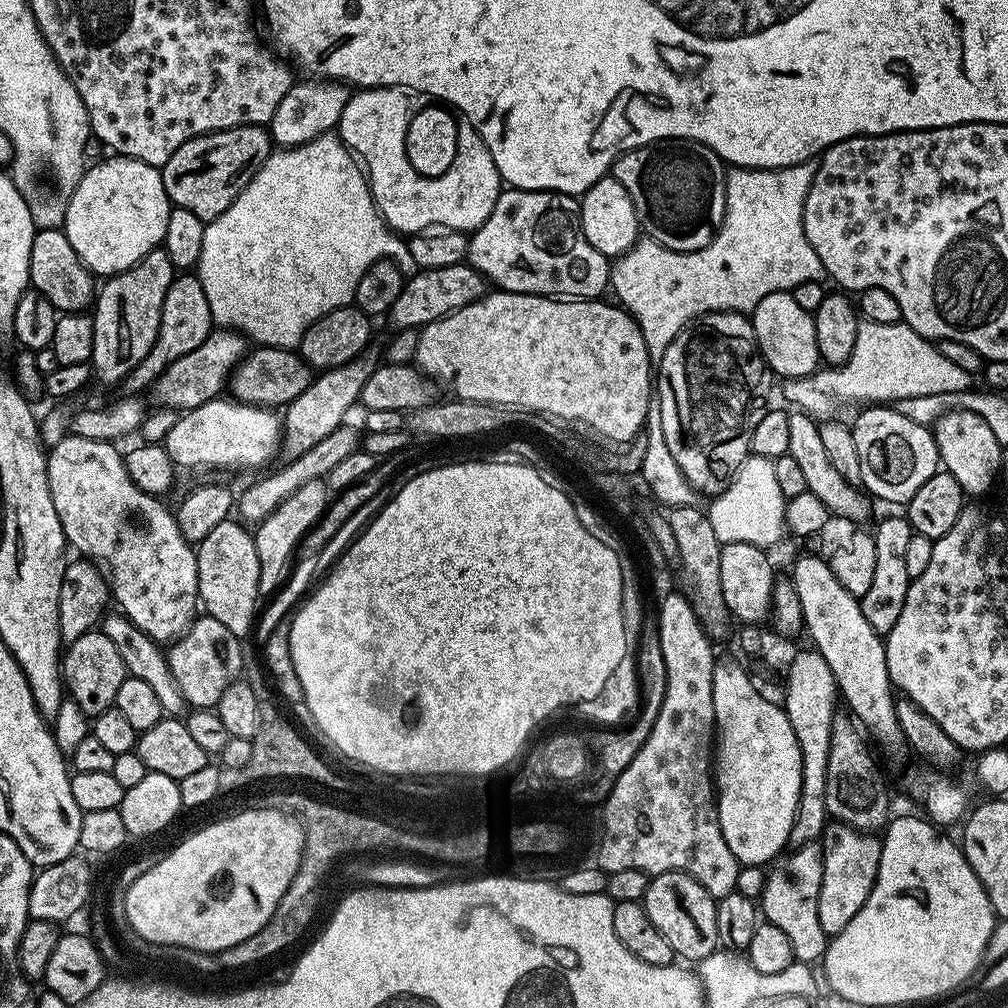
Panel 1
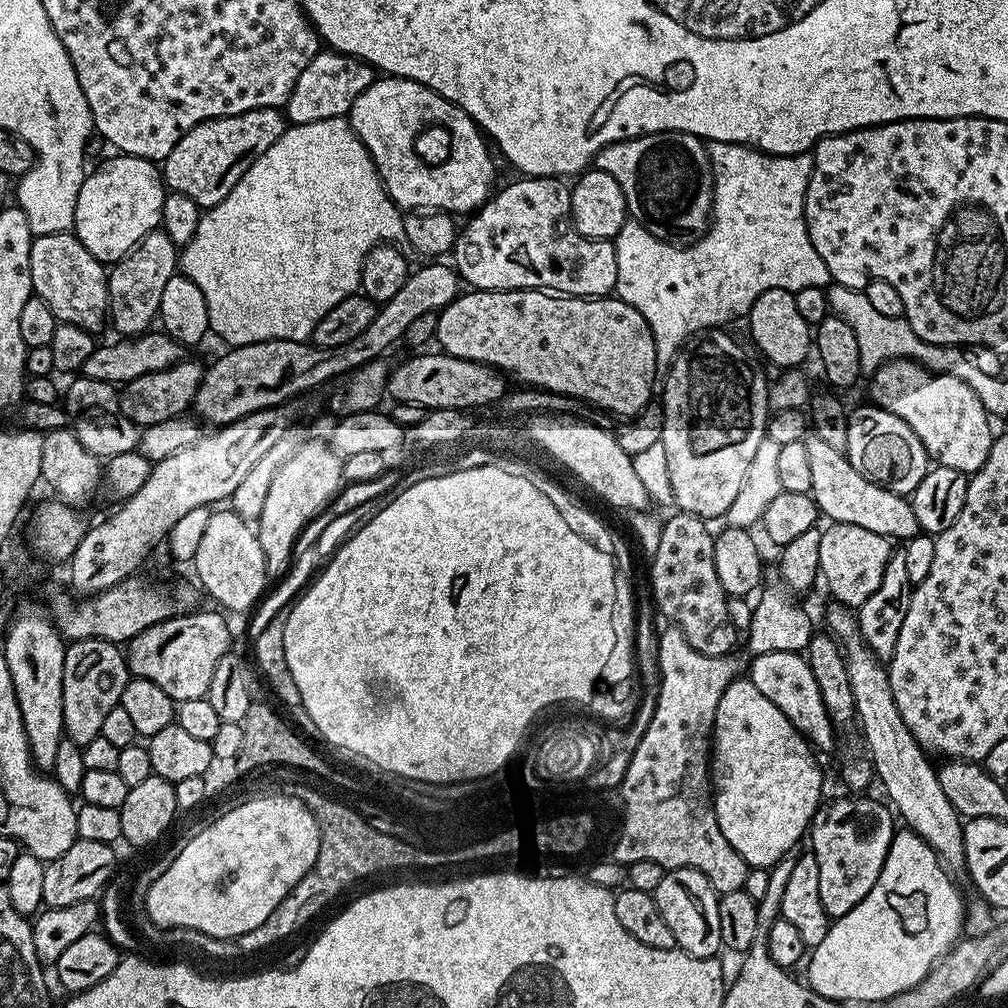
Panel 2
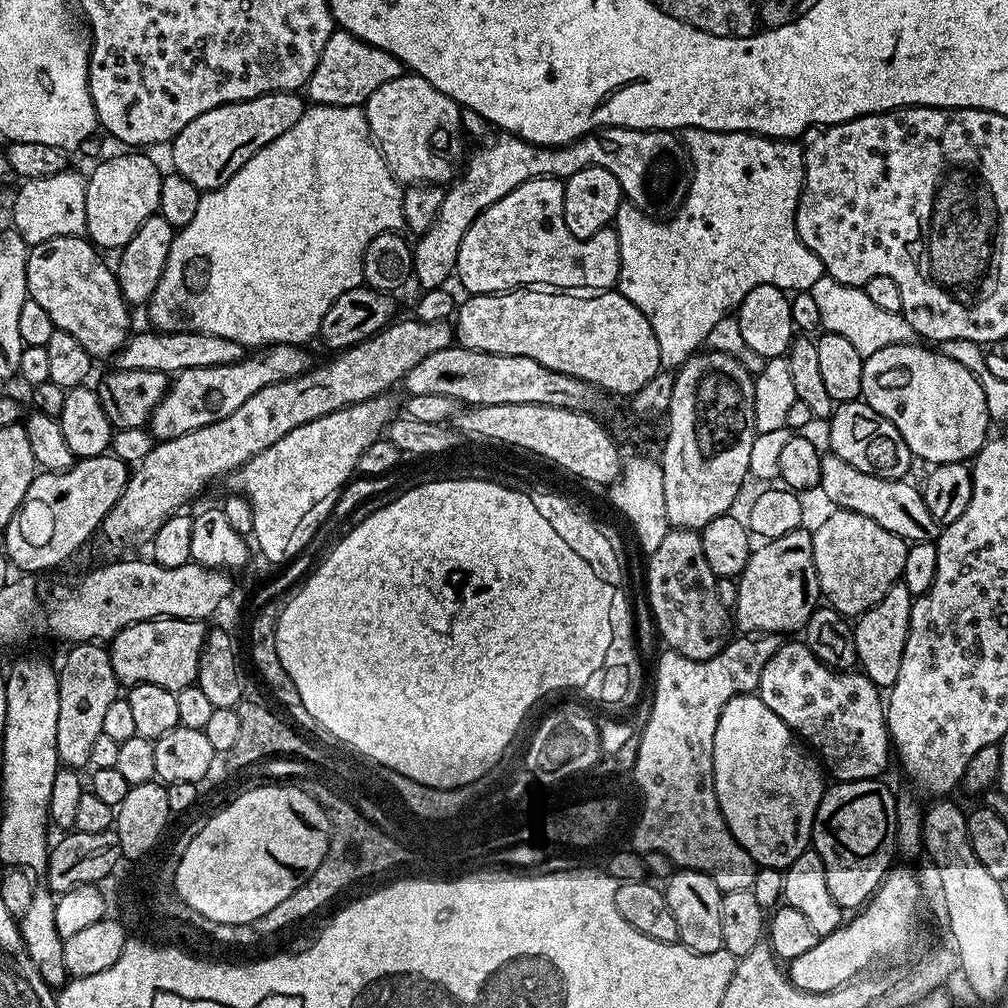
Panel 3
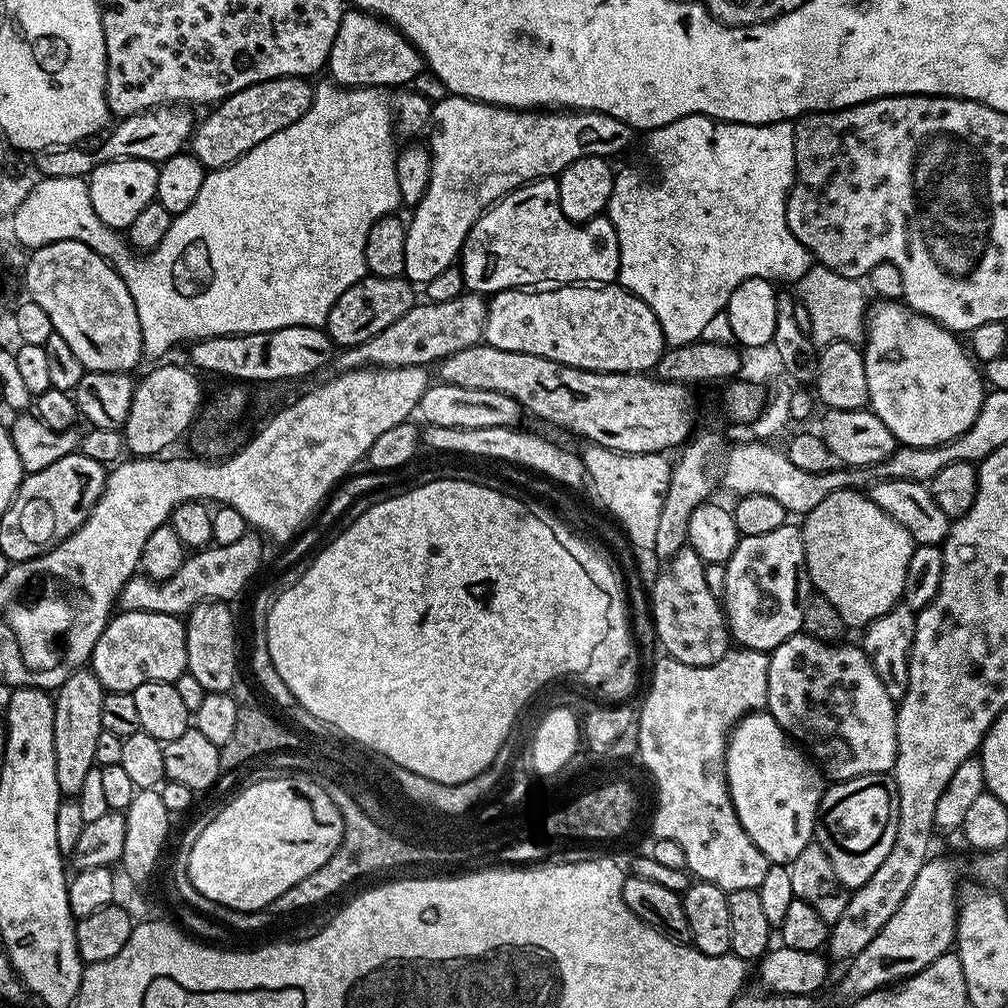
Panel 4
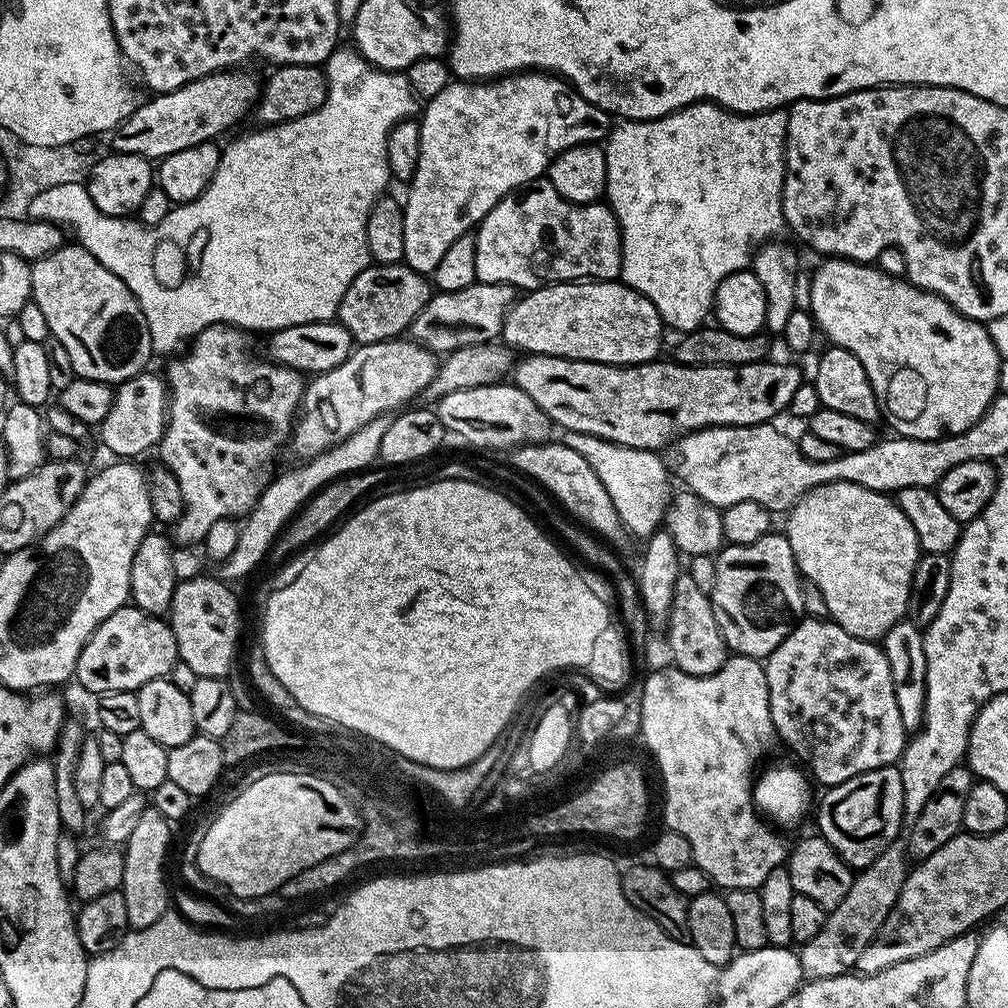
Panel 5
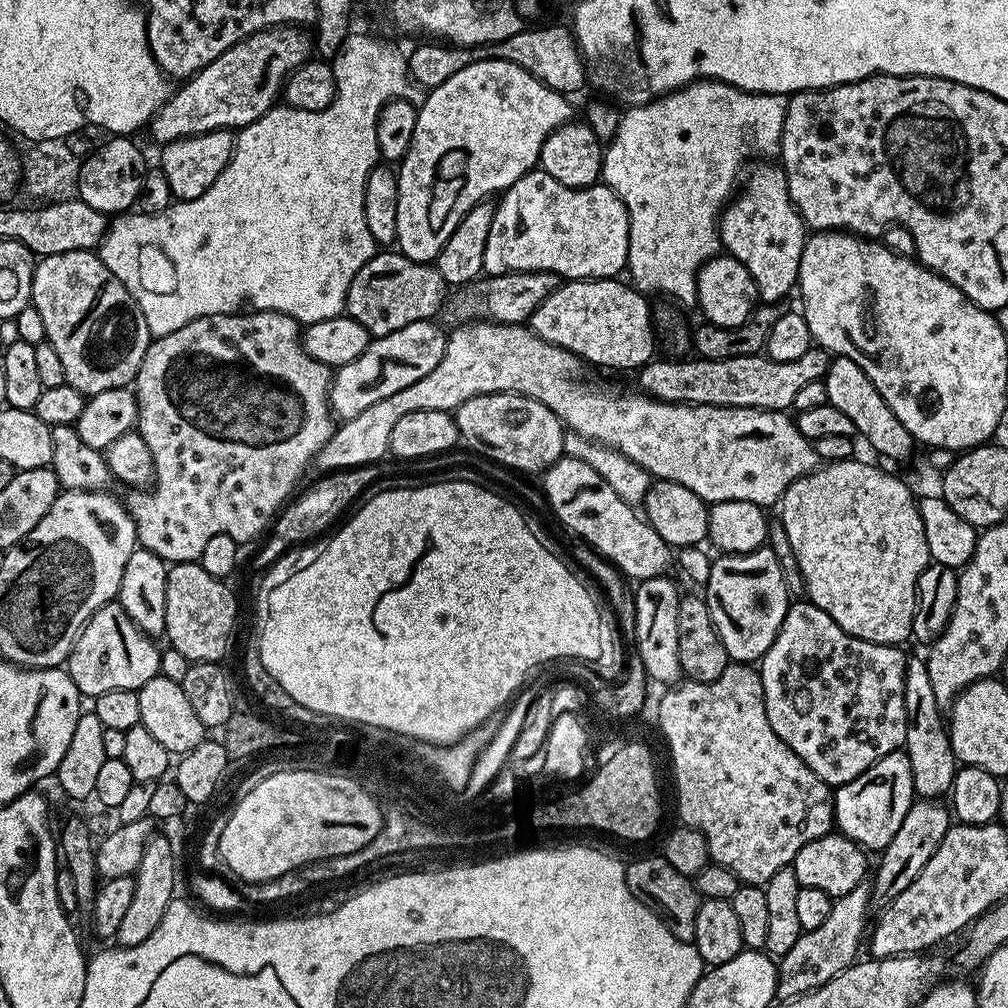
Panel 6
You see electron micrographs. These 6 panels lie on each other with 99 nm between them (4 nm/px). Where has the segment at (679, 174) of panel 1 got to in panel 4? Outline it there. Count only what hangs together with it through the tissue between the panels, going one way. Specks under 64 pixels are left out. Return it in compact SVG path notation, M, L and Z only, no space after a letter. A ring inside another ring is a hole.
M451 94L443 98L445 100L437 99L432 106L431 123L434 127L431 129L432 140L430 139L430 186L426 186L422 202L418 202L411 209L412 221L409 219L406 224L408 233L403 277L416 286L427 286L430 278L438 278L442 270L457 263L474 222L493 204L497 204L506 193L521 188L532 180L559 177L560 172L566 170L570 162L578 162L578 158L613 158L612 156L626 151L631 146L634 136L634 130L629 124L601 112L521 110L503 108L497 104L487 104Z

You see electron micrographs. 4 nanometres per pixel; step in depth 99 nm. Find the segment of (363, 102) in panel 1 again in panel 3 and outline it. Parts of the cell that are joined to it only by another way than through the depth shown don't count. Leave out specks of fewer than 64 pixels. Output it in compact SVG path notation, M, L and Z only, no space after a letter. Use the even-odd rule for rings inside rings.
M405 74L394 78L394 82L385 82L384 85L378 86L378 90L374 90L374 94L370 94L370 98L362 107L372 139L379 146L386 166L390 166L393 178L400 181L401 185L435 184L444 186L453 179L448 172L448 164L440 164L440 160L434 160L432 156L436 152L430 148L434 130L448 130L448 128L436 128L436 124L452 124L452 120L462 120L460 105L454 103L449 96L442 94L434 86L430 86L430 82L426 82L426 78L415 74Z

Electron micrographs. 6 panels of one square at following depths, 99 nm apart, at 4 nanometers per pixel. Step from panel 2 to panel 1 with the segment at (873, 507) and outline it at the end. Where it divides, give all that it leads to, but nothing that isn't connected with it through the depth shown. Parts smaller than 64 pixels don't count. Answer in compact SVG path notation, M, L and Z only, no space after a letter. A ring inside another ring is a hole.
M799 410L788 412L788 437L790 438L788 455L792 456L794 462L798 462L798 467L802 469L808 491L828 507L833 517L841 516L844 520L864 520L871 514L872 508L868 505L869 497L860 491L857 485L846 482L846 478L842 478L838 470L834 470L825 448L822 447L820 424L809 413Z

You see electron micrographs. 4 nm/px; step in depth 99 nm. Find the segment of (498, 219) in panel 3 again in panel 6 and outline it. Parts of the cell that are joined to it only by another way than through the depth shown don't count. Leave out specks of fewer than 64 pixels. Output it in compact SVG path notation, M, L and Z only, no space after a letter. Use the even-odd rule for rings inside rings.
M543 170L526 173L499 197L490 235L486 238L484 272L501 276L507 272L553 272L565 281L610 280L619 277L628 267L628 211L607 184L597 182L588 188L562 186L558 178L550 178Z

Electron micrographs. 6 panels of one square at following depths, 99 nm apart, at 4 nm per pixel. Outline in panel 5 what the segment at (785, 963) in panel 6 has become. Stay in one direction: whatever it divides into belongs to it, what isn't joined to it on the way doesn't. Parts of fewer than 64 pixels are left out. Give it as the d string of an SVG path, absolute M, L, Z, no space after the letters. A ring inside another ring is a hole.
M897 838L870 866L866 866L853 879L850 894L838 902L838 906L828 912L822 930L810 942L799 945L802 970L808 980L821 980L843 976L845 972L853 971L866 946L876 937L876 931L886 922L895 903L898 902L899 892L903 888L910 871L910 853L903 839Z

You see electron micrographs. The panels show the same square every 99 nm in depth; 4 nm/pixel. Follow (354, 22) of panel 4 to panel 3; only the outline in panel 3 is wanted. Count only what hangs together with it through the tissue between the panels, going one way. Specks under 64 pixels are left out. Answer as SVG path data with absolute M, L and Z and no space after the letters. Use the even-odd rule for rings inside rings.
M334 30L330 34L328 44L322 50L322 58L318 58L318 66L314 66L314 74L310 74L306 85L306 96L312 104L326 106L363 106L385 82L394 82L394 78L405 75L404 63L394 54L382 50L378 46L370 46L359 40L354 34Z

